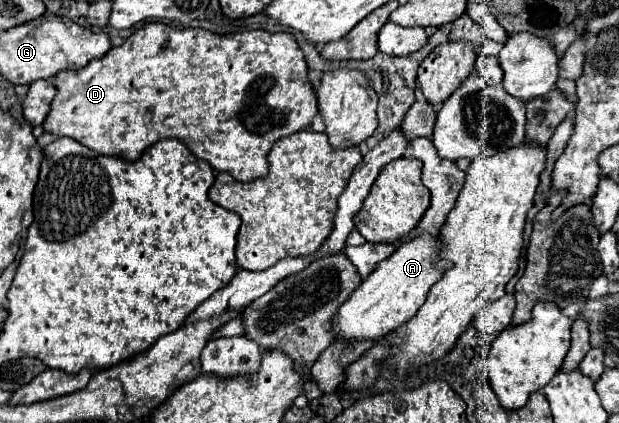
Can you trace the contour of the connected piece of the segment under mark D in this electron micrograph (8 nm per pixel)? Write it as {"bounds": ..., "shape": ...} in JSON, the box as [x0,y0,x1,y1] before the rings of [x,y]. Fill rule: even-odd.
{"bounds":[44,22,318,182],"shape":[[[150,22],[136,30],[122,46],[112,48],[80,70],[64,70],[54,76],[56,96],[44,120],[44,130],[68,136],[102,156],[138,160],[162,138],[182,140],[188,150],[206,160],[218,172],[230,172],[238,182],[248,182],[268,172],[266,154],[282,136],[306,130],[318,114],[316,94],[308,80],[308,66],[296,40],[288,32],[268,34],[252,30],[218,36],[202,28],[178,30],[168,24]]]}

